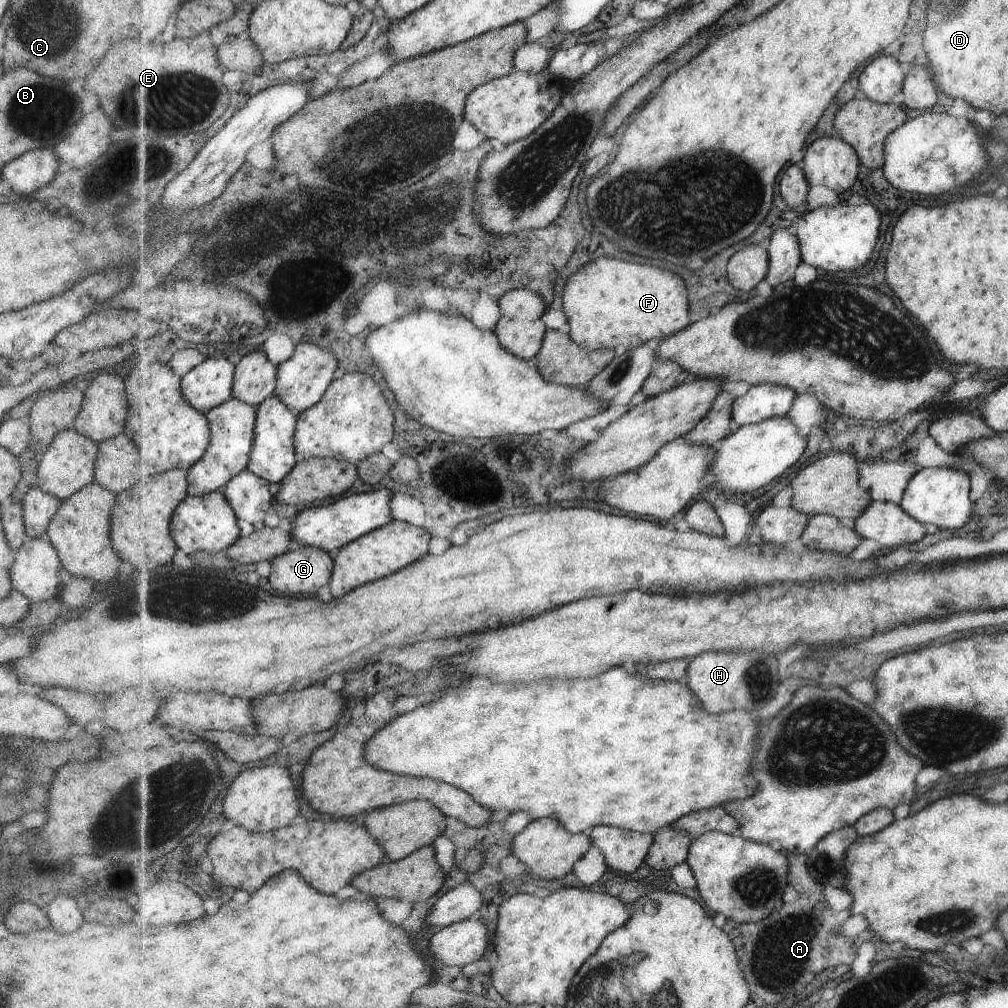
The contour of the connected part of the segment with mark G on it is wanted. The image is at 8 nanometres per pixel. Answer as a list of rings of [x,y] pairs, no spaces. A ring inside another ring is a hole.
[[[295,542],[289,552],[271,560],[271,573],[268,577],[270,586],[281,595],[315,596],[325,584],[331,583],[335,559],[327,551],[315,547],[301,547]]]

